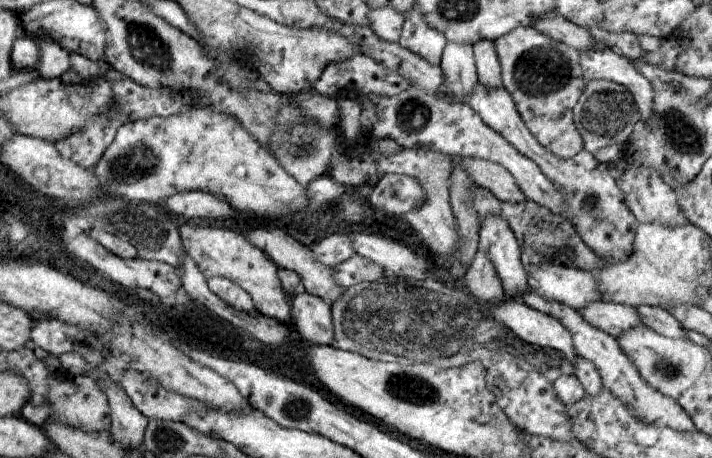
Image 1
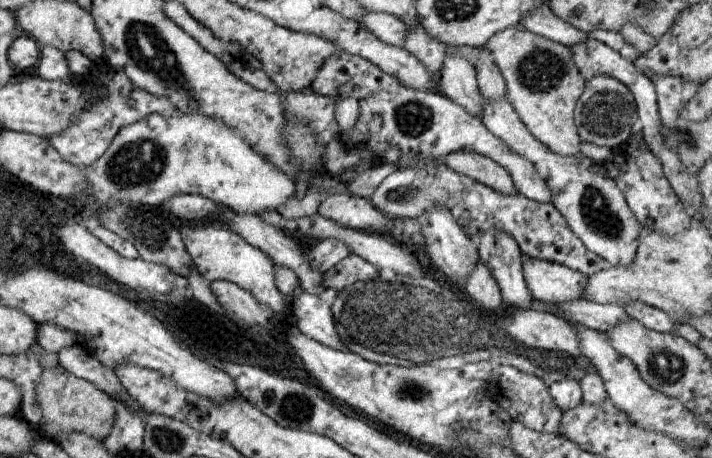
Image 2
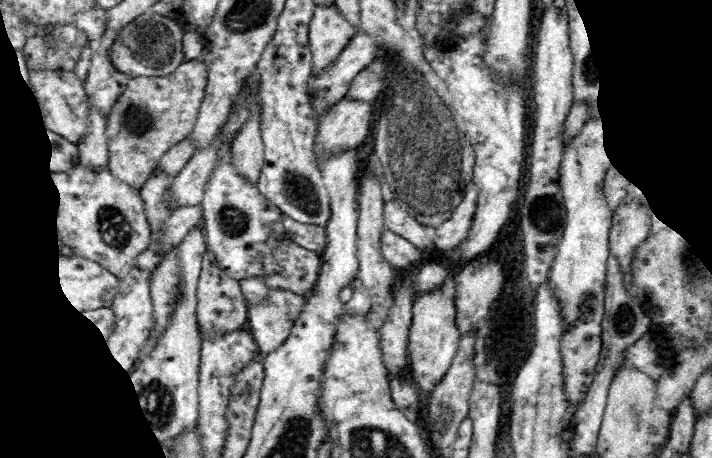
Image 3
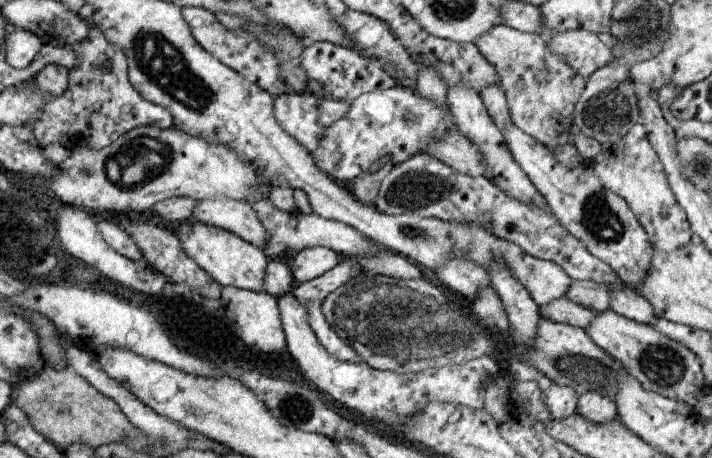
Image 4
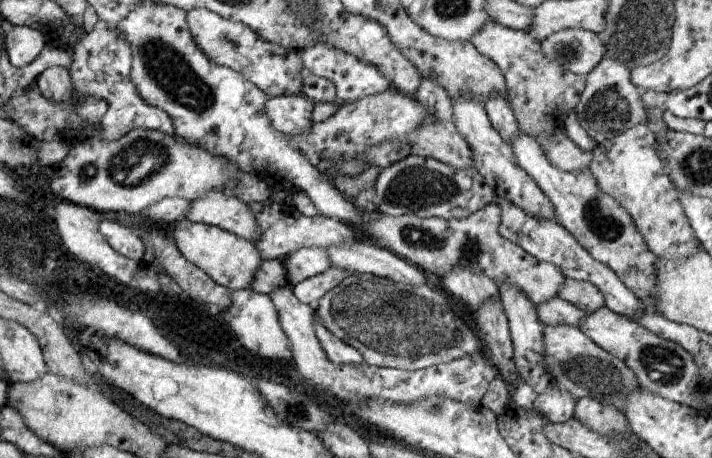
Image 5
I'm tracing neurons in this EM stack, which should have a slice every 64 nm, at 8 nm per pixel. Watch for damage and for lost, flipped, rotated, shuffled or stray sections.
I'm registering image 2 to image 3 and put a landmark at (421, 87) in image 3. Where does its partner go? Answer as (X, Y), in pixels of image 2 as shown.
(461, 344)

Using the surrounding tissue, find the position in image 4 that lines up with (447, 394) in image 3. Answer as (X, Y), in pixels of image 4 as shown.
(169, 248)

